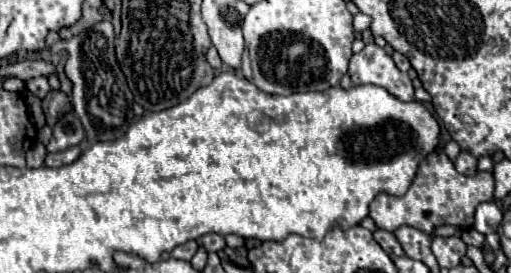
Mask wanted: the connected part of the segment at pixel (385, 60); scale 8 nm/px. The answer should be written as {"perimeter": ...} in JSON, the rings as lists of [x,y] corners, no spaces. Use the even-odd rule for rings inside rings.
{"perimeter":[[[367,44],[359,54],[351,56],[349,76],[353,84],[377,84],[403,102],[415,100],[409,76],[403,74],[393,58],[377,44]]]}

